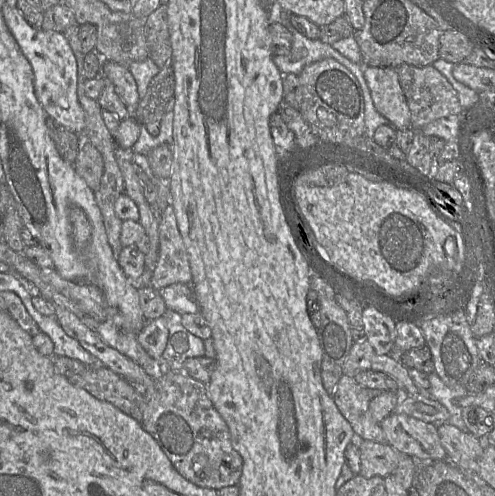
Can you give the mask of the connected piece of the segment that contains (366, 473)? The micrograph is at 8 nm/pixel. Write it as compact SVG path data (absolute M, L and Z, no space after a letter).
M364 440L359 447L361 469L359 475L364 478L379 476L385 478L397 468L406 454L396 451L389 444L380 444Z

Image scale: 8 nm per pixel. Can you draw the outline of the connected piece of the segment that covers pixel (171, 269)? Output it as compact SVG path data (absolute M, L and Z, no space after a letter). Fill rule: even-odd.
M171 204L165 208L160 217L158 233L158 261L150 278L150 286L160 290L175 283L191 285L189 256Z

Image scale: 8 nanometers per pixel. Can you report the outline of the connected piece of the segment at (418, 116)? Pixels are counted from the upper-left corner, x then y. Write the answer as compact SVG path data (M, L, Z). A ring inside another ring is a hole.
M408 64L396 66L395 71L405 95L410 111L410 128L414 131L421 131L421 128L440 118L453 114L462 114L462 107L458 95L450 82L431 64L423 67L416 67Z

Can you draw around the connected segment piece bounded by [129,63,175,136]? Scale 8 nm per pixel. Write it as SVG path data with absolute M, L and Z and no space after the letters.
M169 63L152 78L145 97L140 99L136 109L129 116L133 116L138 123L146 125L151 135L158 135L160 122L165 114L165 106L174 96L174 90L174 71Z

